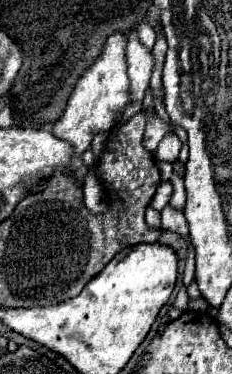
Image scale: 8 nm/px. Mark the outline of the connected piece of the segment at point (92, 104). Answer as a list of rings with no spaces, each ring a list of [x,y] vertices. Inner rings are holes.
[[[114,33],[108,37],[100,57],[92,63],[90,69],[78,79],[66,111],[52,127],[52,133],[60,139],[66,139],[74,147],[74,155],[82,155],[88,151],[94,135],[102,131],[110,131],[118,119],[118,115],[132,103],[128,67],[126,67],[126,37],[124,33]]]

